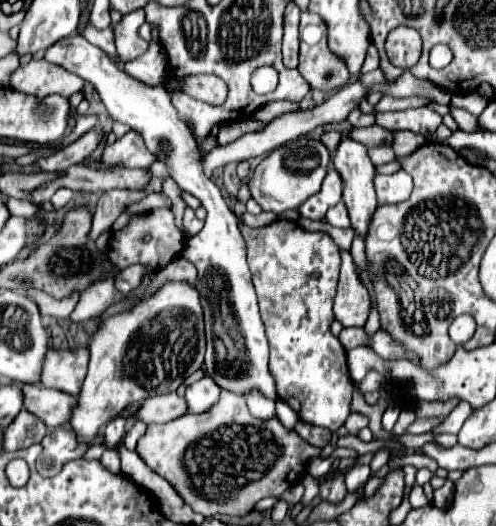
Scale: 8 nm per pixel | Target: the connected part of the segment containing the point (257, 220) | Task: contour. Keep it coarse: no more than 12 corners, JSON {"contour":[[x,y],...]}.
{"contour":[[273,213],[241,215],[241,221],[249,227],[263,227],[273,223]]}

